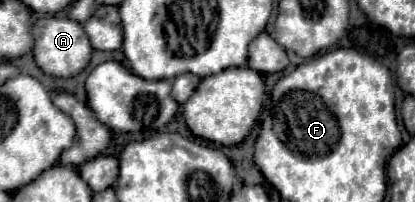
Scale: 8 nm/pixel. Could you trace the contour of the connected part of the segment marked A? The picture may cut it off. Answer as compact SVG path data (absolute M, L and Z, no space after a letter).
M48 16L48 18L40 18L36 24L34 24L34 60L36 64L50 76L56 76L56 78L70 78L70 76L76 76L80 74L88 62L90 62L90 56L92 56L92 46L90 46L90 40L84 32L84 28L70 20L70 18L56 18L56 16Z

